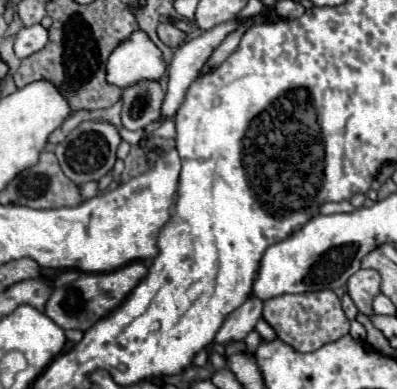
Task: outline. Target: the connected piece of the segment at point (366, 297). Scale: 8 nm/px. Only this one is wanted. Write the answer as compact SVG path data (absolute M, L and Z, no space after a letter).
M361 268L349 278L347 290L361 314L367 316L373 314L373 298L381 292L379 284L381 284L381 276L373 268Z

